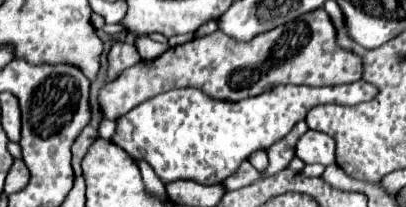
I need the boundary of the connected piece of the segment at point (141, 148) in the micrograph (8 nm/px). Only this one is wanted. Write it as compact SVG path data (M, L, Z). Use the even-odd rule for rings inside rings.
M357 80L343 86L275 86L261 96L221 102L205 96L195 88L181 88L163 92L147 102L135 106L131 112L115 120L113 144L125 148L133 158L147 160L163 184L177 180L195 180L199 184L219 184L229 178L243 160L249 158L259 148L269 148L291 128L307 116L307 112L317 104L359 104L371 100L377 88ZM349 100L349 102L335 102Z

